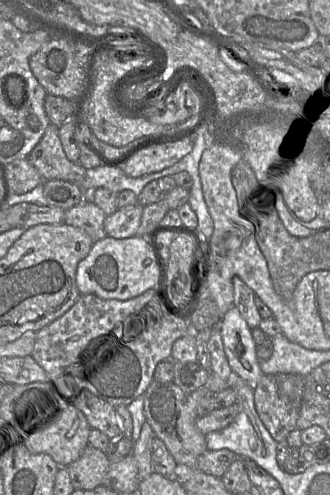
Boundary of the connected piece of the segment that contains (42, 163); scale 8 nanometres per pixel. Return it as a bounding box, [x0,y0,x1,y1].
[27,124,86,188]

